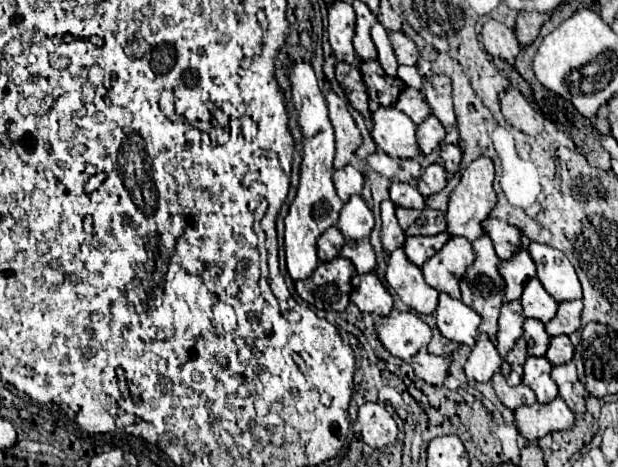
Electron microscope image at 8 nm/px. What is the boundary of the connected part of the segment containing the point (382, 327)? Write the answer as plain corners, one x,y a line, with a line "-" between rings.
397,312
377,316
375,328
383,346
401,360
411,360
419,348
431,342
431,328
415,312

